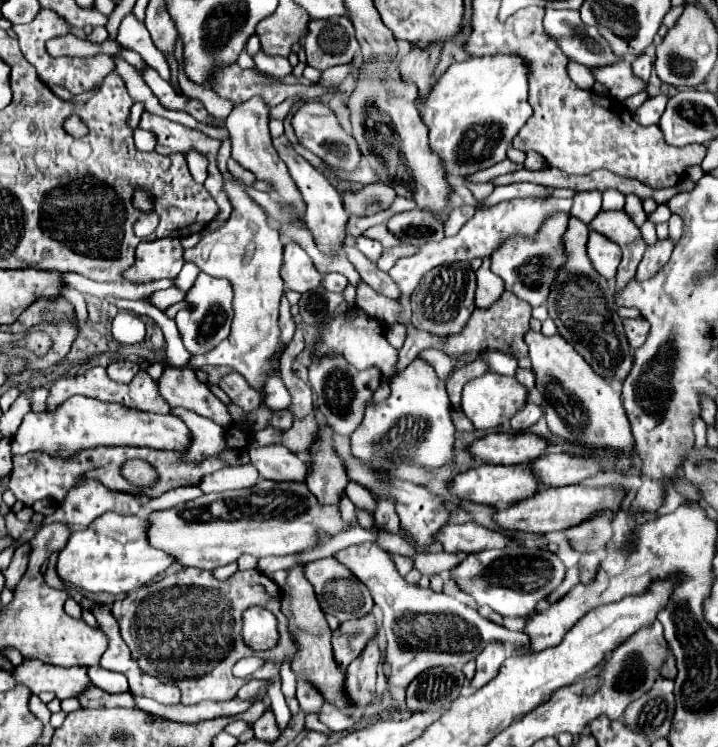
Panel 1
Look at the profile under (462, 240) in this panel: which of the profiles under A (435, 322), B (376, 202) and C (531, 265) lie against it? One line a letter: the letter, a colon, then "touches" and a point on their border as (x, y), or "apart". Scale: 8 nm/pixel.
A: touches (427, 273)
B: apart
C: touches (517, 235)

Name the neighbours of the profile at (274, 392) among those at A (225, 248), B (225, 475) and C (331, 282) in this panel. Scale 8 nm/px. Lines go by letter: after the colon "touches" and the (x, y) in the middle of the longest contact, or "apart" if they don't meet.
A: touches (267, 380)
B: apart
C: apart

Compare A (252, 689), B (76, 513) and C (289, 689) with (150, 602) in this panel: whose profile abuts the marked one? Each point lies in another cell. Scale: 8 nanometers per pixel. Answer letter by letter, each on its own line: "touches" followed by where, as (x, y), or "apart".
A: touches (240, 687)
B: apart
C: touches (281, 665)

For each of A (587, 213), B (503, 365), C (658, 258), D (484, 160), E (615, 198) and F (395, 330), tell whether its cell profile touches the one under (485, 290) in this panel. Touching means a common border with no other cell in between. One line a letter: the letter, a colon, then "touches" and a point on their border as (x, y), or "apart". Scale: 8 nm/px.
A: apart
B: apart
C: apart
D: apart
E: apart
F: apart

